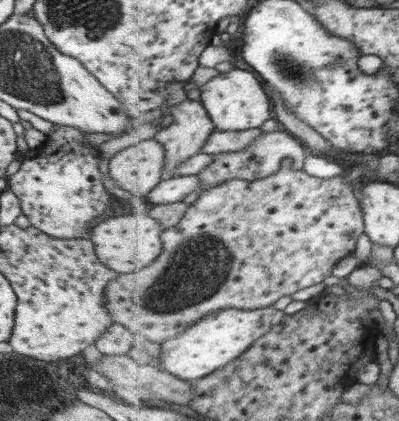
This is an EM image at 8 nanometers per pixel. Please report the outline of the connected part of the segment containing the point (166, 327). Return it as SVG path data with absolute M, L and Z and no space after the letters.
M286 167L276 172L275 175L268 176L264 179L256 181L248 181L243 179L231 179L225 181L219 186L202 190L199 198L190 205L186 216L181 220L181 224L177 224L177 228L169 228L165 232L165 252L161 254L161 260L157 264L153 264L153 268L144 268L145 272L141 274L141 269L135 269L135 274L123 274L118 273L119 276L115 280L109 280L109 284L104 288L104 300L108 302L115 302L115 306L119 308L121 312L121 304L125 298L131 298L135 296L135 302L127 304L127 312L125 312L125 318L112 318L114 322L119 322L120 325L129 326L129 316L135 316L135 318L145 318L147 322L151 322L149 326L153 326L155 330L161 330L161 332L141 332L145 336L148 345L162 344L173 336L180 335L184 331L184 327L191 326L199 319L203 319L204 316L213 314L226 308L238 308L243 310L255 310L260 308L267 308L272 304L275 304L281 296L291 296L303 288L309 288L309 286L315 286L315 284L323 284L324 280L332 274L336 264L353 253L357 248L357 240L359 236L365 232L365 224L363 224L363 212L361 211L361 202L357 198L353 197L353 182L349 182L345 178L345 174L336 176L335 178L319 178L305 172L303 169L295 169Z

